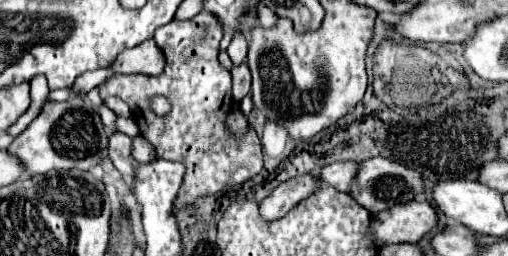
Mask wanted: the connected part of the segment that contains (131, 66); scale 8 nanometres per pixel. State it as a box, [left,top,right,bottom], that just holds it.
[109,40,165,76]

